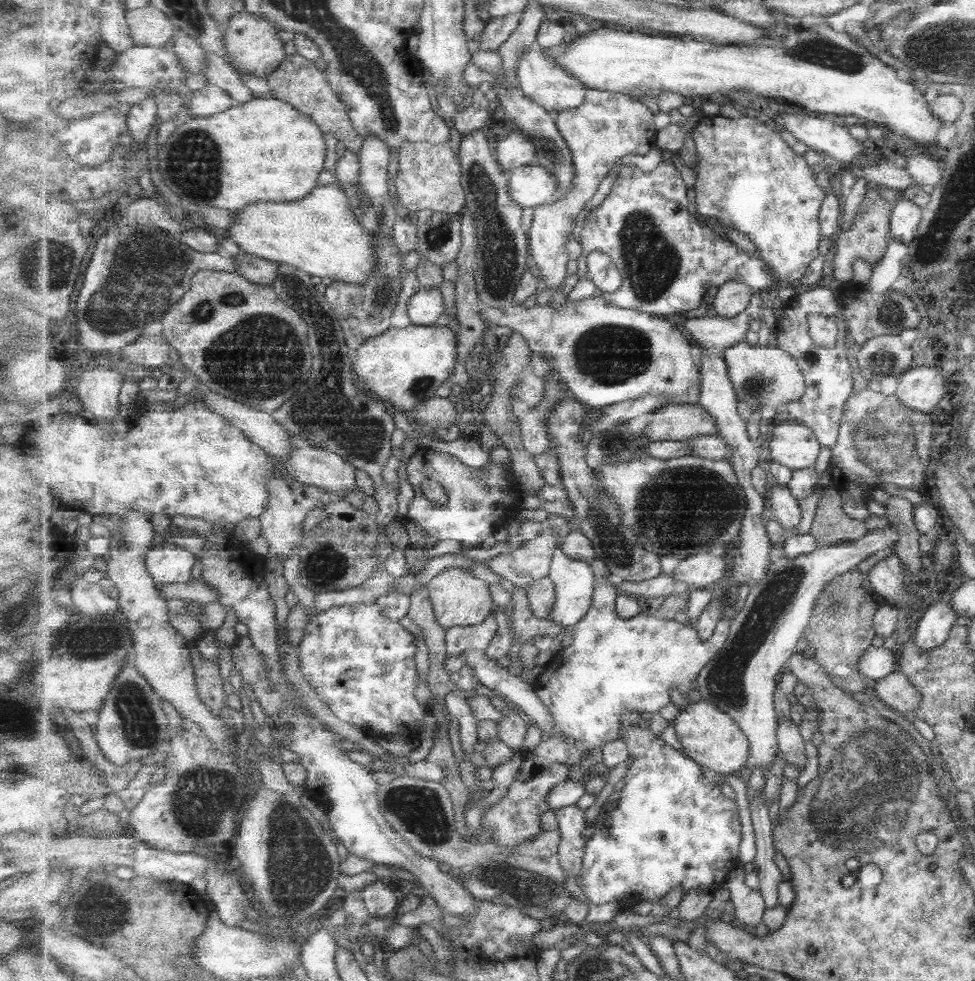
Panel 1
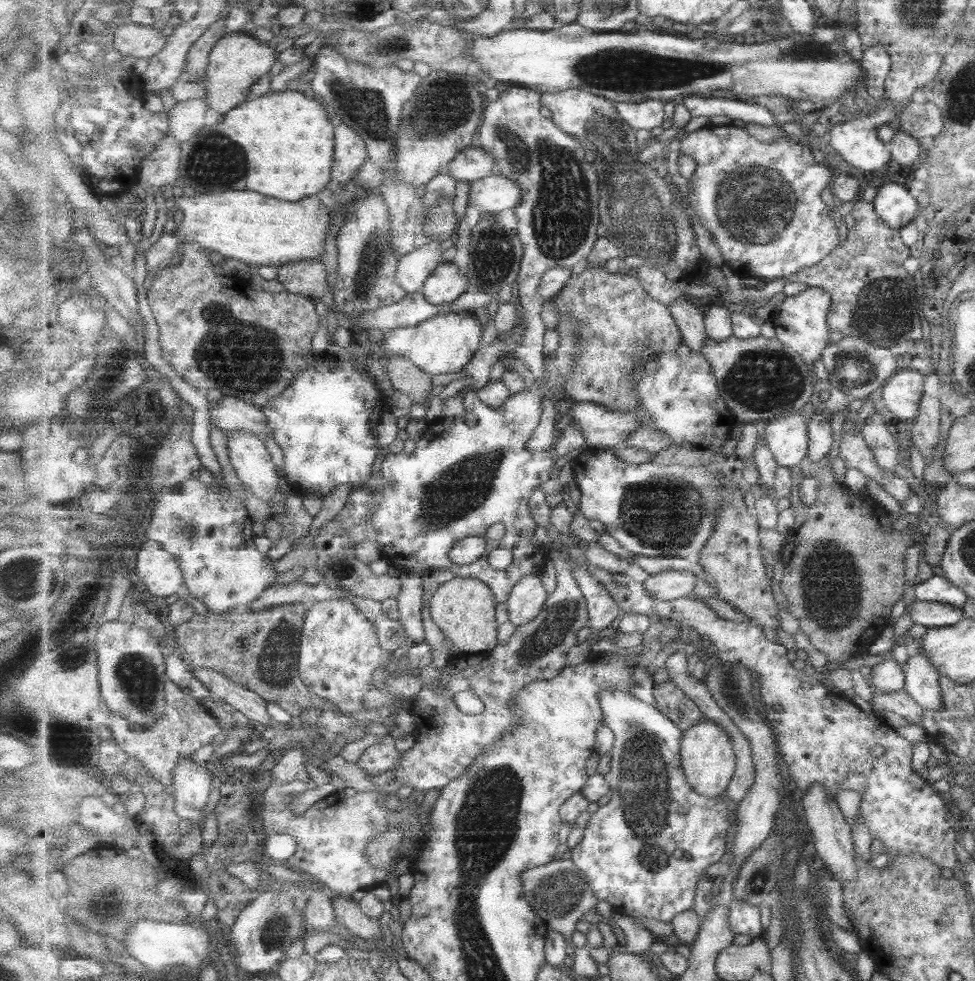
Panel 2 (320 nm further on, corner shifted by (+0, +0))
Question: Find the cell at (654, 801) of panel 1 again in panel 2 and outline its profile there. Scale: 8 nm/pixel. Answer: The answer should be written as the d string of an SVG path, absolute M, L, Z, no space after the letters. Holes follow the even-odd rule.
M605 689L601 694L601 707L604 712L604 725L606 725L615 736L615 744L610 755L612 756L612 766L609 774L606 776L609 782L612 795L610 801L599 807L587 822L584 829L584 838L581 844L571 850L571 858L573 862L585 873L588 878L589 886L601 901L608 902L613 906L615 911L627 914L630 917L647 917L662 920L663 922L671 922L673 917L685 911L691 910L696 901L696 890L699 882L708 879L705 868L717 864L725 854L727 854L727 830L731 828L731 810L727 808L727 802L723 800L724 795L718 798L707 798L703 794L699 794L693 790L693 787L687 782L684 768L682 767L681 746L684 741L684 731L668 715L658 710L656 706L649 706L648 703L641 702L629 691L619 689Z

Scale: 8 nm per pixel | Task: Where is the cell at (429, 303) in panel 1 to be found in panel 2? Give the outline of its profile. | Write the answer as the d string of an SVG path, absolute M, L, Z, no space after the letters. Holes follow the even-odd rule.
M444 262L426 280L422 294L433 305L448 306L470 290L468 275L452 262Z

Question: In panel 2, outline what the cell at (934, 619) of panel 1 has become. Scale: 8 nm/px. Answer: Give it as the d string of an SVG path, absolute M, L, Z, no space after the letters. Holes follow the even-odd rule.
M918 648L916 655L904 666L906 683L905 690L924 711L941 711L941 683L936 666Z

